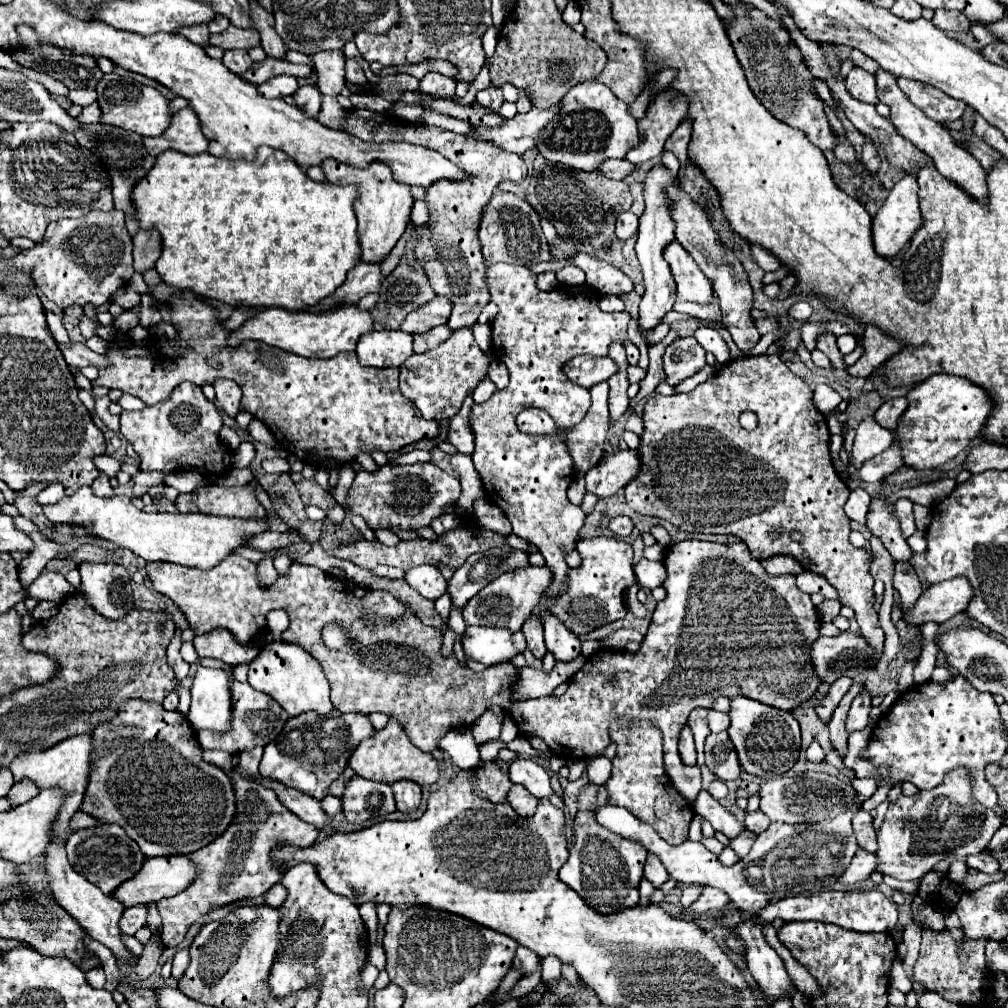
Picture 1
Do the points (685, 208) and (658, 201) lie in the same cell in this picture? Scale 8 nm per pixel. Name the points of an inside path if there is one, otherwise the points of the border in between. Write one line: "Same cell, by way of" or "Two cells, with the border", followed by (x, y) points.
Two cells, with the border (676, 241), (676, 227), (674, 219), (672, 218), (672, 201), (671, 199), (669, 199), (667, 189), (669, 187), (675, 187), (675, 185), (679, 185)

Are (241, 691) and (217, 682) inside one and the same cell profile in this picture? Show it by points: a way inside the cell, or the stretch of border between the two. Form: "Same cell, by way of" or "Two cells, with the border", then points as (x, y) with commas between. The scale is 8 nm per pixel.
Two cells, with the border (197, 731), (203, 729), (221, 733), (229, 731), (229, 727), (231, 727), (232, 717), (231, 694), (229, 689), (230, 684)

